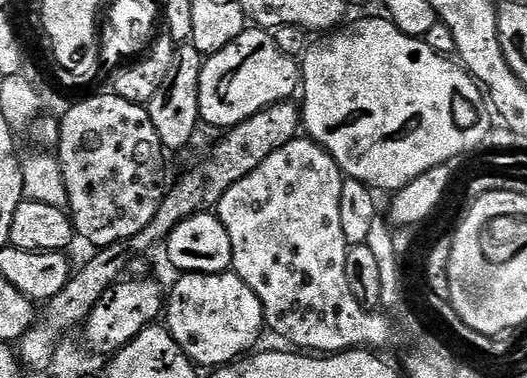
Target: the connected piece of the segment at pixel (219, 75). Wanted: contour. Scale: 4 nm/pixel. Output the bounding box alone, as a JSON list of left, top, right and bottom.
[199,28,301,128]

